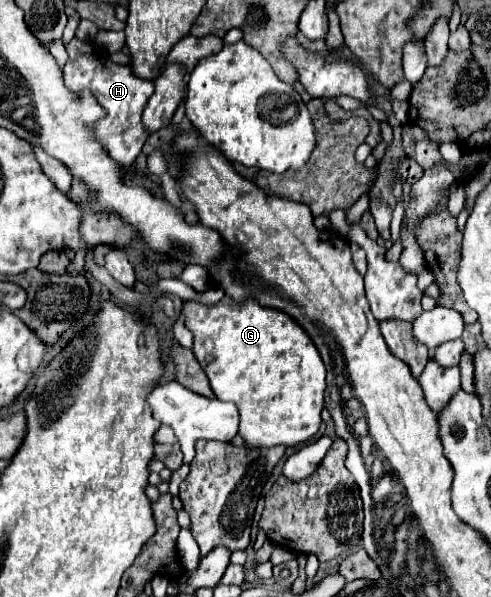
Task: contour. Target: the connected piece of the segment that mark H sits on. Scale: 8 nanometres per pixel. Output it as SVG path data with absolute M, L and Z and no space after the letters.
M73 38L69 44L65 44L69 54L67 64L63 66L65 84L75 92L89 88L95 94L97 102L107 110L107 116L101 122L97 122L95 134L107 146L113 160L121 162L123 166L131 166L149 136L149 132L141 122L141 116L143 108L147 106L147 100L153 94L153 82L133 76L129 66L115 64L113 60L109 60L107 54L103 54L95 46L97 44L83 42L79 38Z

